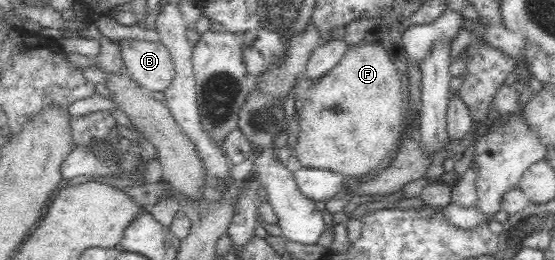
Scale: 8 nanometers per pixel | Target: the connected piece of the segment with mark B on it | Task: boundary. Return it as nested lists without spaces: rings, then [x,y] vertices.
[[[133,40],[120,46],[124,66],[148,92],[173,85],[177,69],[170,50],[161,42]]]

